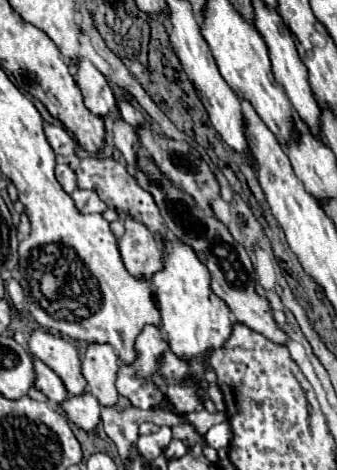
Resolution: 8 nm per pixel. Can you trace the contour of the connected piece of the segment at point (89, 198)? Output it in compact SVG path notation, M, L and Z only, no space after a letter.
M75 189L71 197L75 199L75 205L81 213L103 213L103 211L107 211L107 205L99 199L99 195L95 191Z

